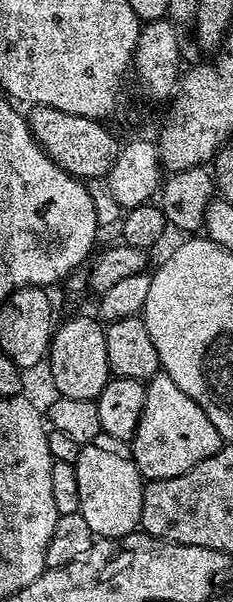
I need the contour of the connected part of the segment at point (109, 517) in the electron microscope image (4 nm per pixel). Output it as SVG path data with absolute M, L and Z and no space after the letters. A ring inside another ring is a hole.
M108 435L98 436L91 444L79 447L78 460L74 464L76 483L80 489L80 506L78 513L88 522L95 537L104 540L115 540L135 531L142 522L142 486L143 478L134 461L134 453L123 441Z

